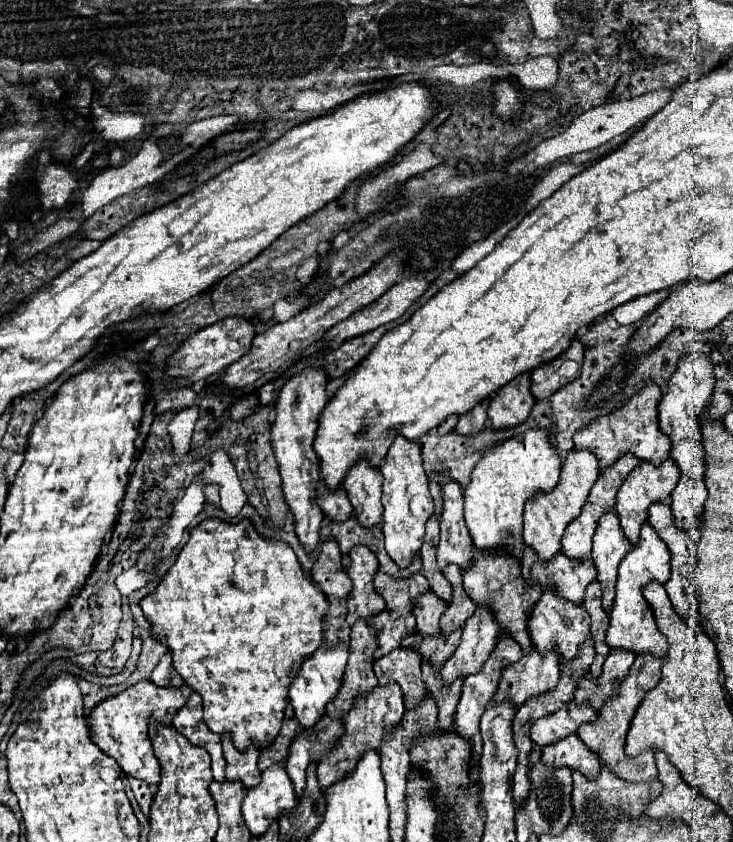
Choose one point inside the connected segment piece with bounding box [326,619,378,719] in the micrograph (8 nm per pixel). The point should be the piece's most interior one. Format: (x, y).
(358, 677)

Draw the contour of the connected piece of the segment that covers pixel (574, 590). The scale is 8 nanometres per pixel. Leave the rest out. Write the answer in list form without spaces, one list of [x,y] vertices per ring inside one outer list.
[[[524,547],[522,577],[528,583],[540,583],[542,587],[554,587],[564,599],[582,603],[584,589],[596,579],[596,567],[592,559],[570,559],[562,551],[542,563],[530,547]]]

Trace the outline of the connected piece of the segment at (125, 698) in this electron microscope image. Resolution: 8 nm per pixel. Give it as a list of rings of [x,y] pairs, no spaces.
[[[144,679],[130,685],[120,695],[98,703],[98,707],[94,707],[94,711],[90,711],[90,715],[86,717],[86,723],[90,729],[92,741],[106,755],[114,757],[126,775],[138,777],[150,785],[158,785],[160,783],[158,759],[152,751],[152,743],[148,737],[148,719],[156,717],[158,721],[172,725],[172,715],[180,707],[184,707],[184,703],[186,703],[186,697],[178,687],[170,687],[170,685],[158,687],[152,681]]]

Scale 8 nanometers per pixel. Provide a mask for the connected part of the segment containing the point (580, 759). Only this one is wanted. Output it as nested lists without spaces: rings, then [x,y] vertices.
[[[578,733],[560,739],[558,743],[550,743],[550,747],[542,749],[542,761],[552,767],[570,767],[582,771],[586,777],[596,777],[600,771],[600,759],[578,739]]]

